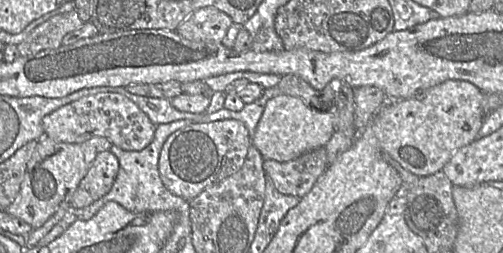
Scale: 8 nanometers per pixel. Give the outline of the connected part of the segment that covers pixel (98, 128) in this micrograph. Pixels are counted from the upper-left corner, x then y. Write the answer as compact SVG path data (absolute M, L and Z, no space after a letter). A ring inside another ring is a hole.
M101 93L82 97L64 105L42 120L44 135L61 143L83 143L94 137L109 140L125 151L140 151L153 140L156 125L128 97L119 93Z

